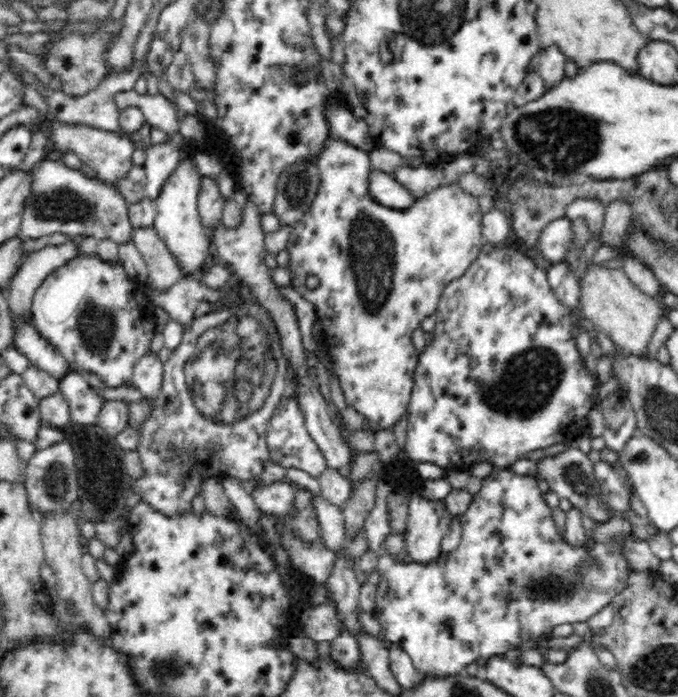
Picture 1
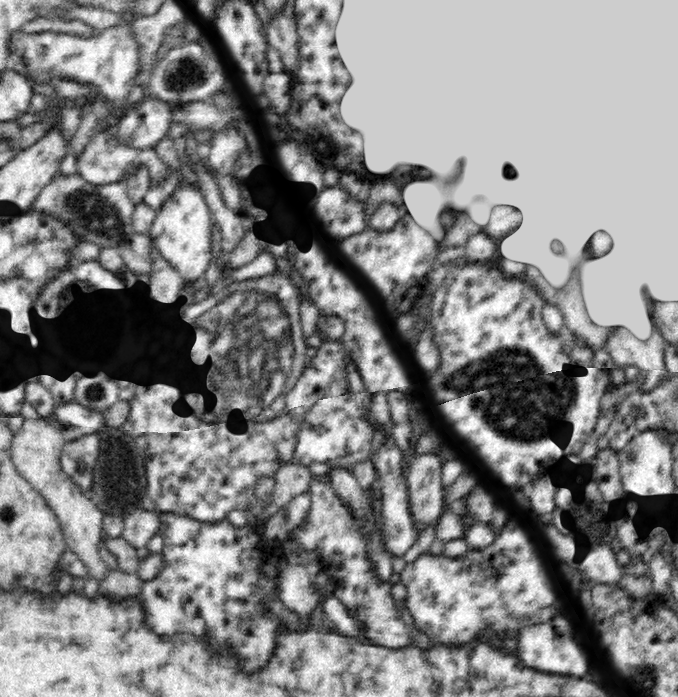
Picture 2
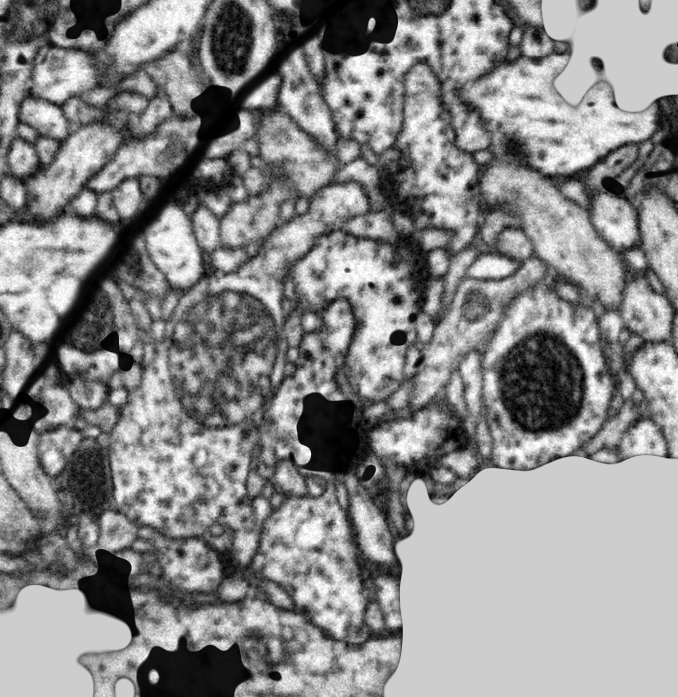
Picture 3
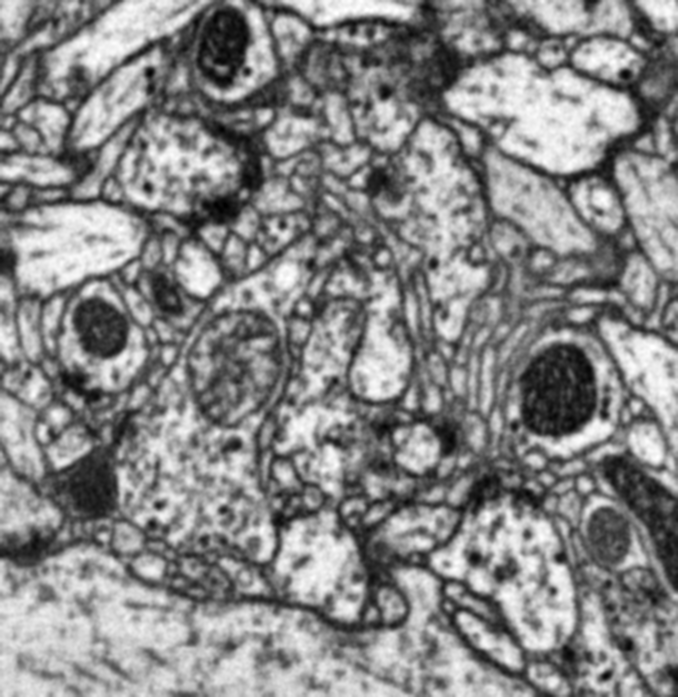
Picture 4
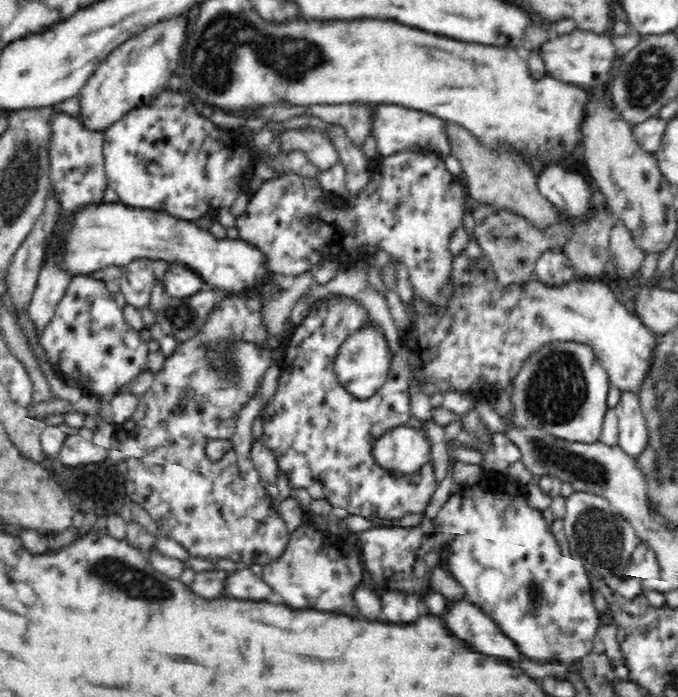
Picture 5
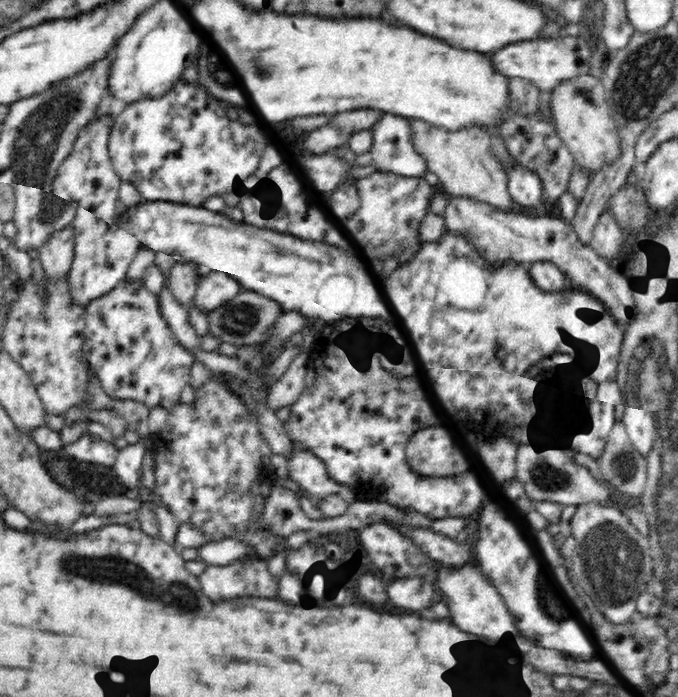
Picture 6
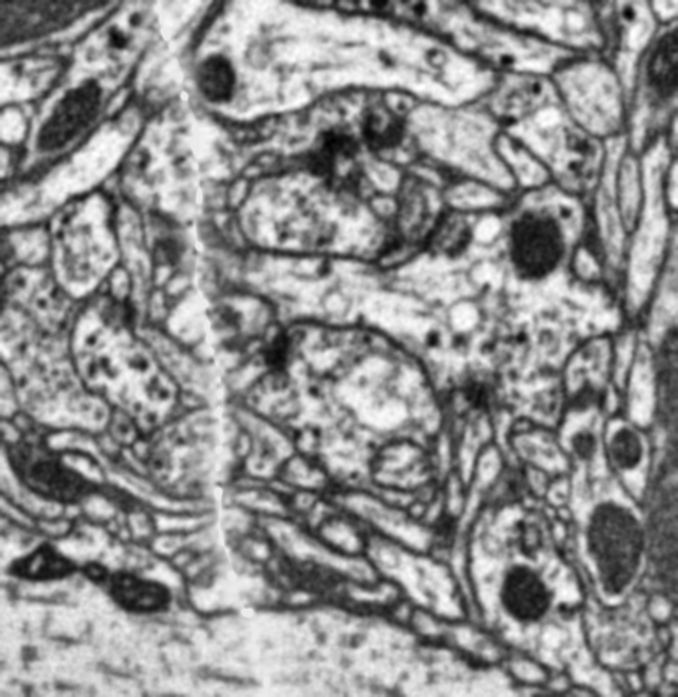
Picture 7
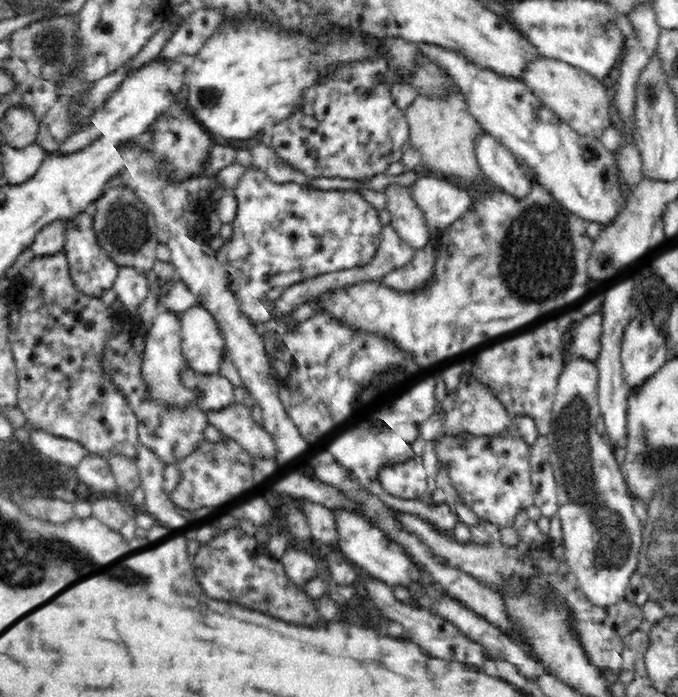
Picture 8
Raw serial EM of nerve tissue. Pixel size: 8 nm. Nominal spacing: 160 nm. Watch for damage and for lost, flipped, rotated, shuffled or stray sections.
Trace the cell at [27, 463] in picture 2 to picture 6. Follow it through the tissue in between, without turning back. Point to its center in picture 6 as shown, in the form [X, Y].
[12, 388]

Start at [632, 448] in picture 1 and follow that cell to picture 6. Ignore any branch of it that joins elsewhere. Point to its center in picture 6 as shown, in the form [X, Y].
[640, 419]

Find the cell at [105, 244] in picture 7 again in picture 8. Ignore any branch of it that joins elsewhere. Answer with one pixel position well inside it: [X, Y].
[93, 272]

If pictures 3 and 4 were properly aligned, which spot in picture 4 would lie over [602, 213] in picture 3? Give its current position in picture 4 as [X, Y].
[608, 218]

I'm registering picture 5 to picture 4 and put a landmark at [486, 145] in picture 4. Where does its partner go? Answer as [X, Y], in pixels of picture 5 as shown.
[475, 142]

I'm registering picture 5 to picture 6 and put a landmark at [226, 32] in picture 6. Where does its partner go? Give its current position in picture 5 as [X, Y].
[244, 24]

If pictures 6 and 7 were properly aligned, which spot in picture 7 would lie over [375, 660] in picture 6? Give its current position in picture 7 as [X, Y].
[348, 655]

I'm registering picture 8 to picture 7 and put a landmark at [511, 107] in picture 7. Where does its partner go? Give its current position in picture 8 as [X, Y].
[509, 116]

